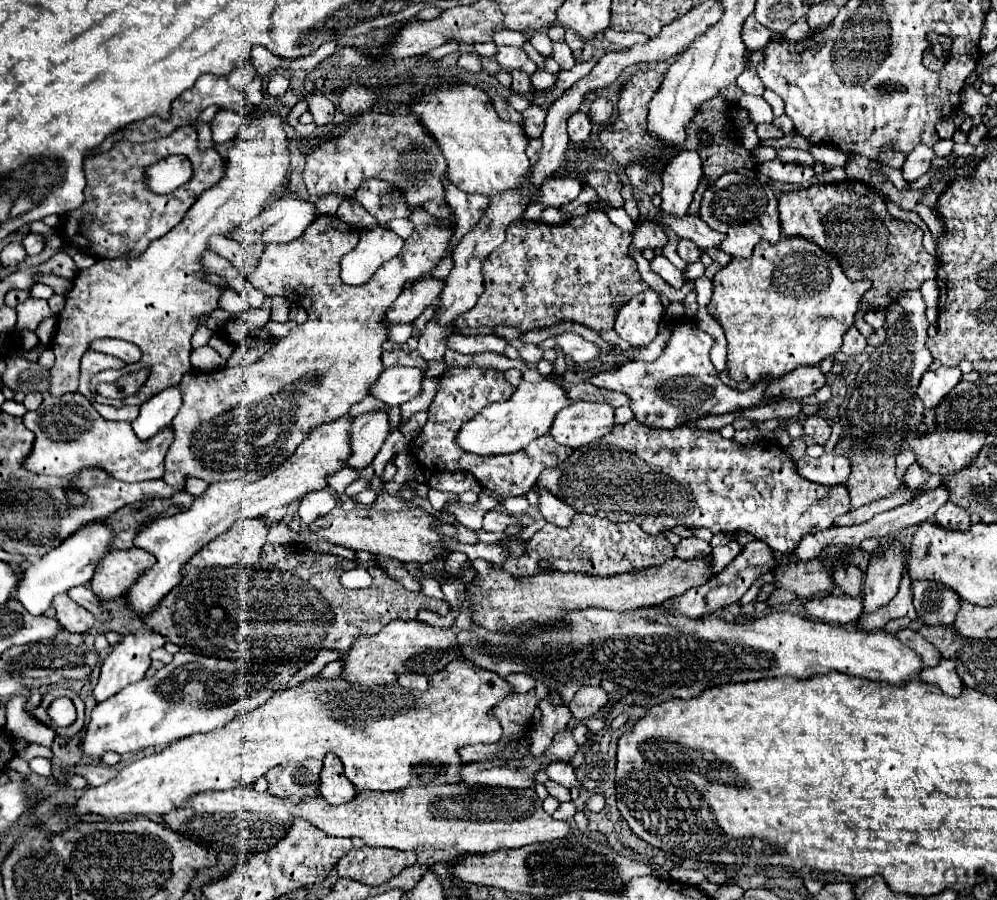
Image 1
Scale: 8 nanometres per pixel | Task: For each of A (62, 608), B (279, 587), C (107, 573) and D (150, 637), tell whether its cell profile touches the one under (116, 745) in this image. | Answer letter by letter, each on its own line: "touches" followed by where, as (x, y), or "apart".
A: apart
B: touches (239, 660)
C: apart
D: touches (119, 690)

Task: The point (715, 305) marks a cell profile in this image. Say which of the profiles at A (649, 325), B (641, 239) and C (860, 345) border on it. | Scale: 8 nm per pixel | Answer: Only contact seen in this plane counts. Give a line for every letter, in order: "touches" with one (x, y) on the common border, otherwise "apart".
A: apart
B: apart
C: touches (843, 336)

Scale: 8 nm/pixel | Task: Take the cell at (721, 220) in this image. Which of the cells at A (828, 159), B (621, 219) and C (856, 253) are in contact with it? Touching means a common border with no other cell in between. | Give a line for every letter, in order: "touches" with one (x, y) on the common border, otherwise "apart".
A: apart
B: apart
C: touches (778, 216)

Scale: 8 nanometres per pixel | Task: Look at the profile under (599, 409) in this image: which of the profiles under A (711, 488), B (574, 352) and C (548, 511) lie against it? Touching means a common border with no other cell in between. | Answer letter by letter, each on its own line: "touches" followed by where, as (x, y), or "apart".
A: touches (596, 439)
B: apart
C: apart

